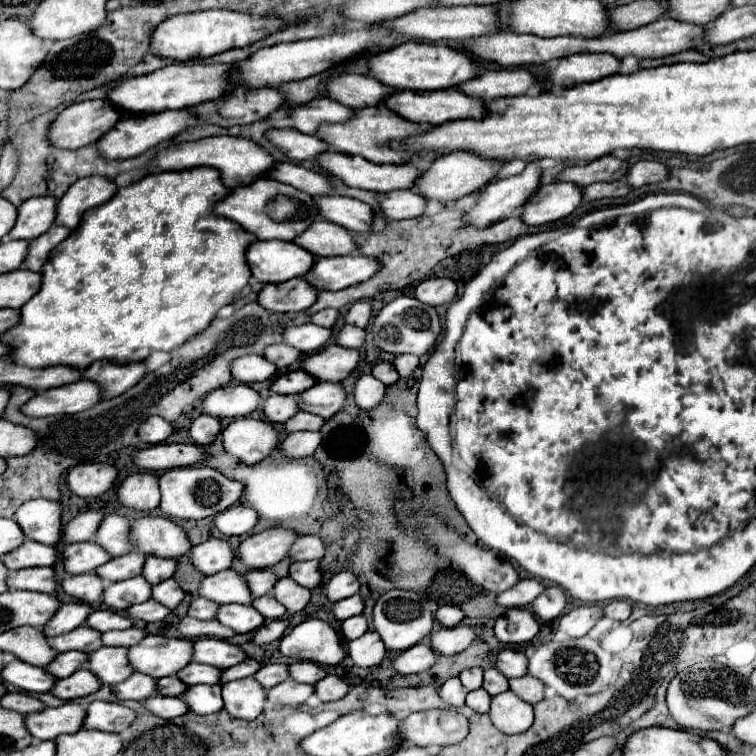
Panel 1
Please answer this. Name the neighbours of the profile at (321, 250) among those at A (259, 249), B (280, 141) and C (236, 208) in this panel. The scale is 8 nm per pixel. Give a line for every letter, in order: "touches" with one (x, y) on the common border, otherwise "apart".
A: touches (305, 249)
B: apart
C: touches (306, 230)

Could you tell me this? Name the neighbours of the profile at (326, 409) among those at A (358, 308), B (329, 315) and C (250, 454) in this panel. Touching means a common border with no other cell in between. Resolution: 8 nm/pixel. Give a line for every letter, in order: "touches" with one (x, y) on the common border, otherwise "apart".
A: apart
B: apart
C: apart

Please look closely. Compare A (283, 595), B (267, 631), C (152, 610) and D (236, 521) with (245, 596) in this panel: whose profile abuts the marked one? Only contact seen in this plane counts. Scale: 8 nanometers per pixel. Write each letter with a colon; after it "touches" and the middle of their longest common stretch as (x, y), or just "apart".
A: apart
B: apart
C: apart
D: apart

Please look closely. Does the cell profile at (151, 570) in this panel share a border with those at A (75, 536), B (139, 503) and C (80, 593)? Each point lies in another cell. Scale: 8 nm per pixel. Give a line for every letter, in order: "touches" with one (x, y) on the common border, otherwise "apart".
A: apart
B: apart
C: apart

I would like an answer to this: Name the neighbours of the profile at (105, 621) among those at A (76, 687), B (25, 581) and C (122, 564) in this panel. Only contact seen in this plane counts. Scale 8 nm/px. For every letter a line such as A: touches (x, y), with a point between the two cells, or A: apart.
A: apart
B: apart
C: apart

